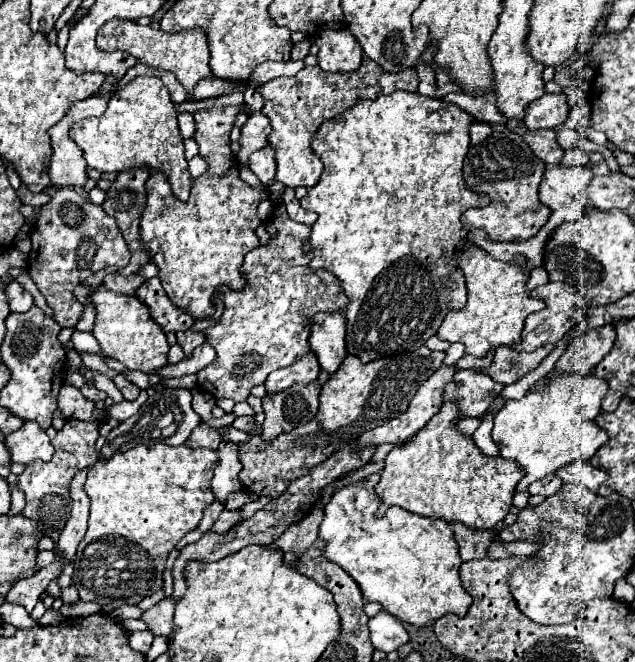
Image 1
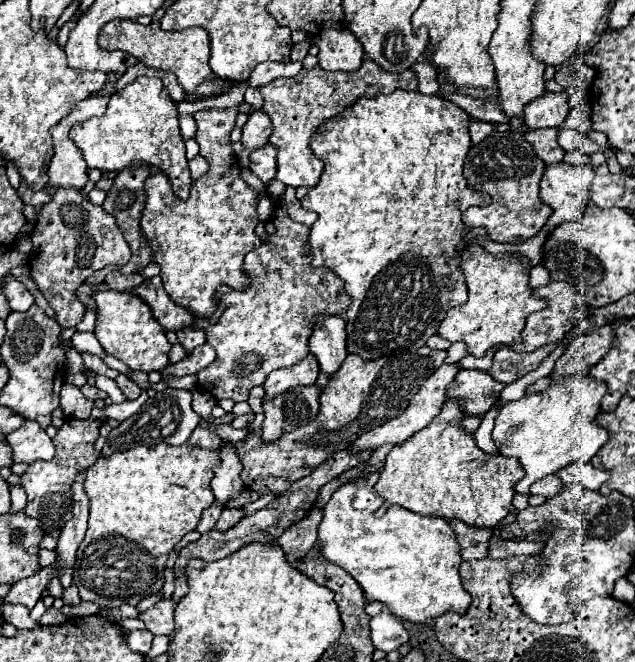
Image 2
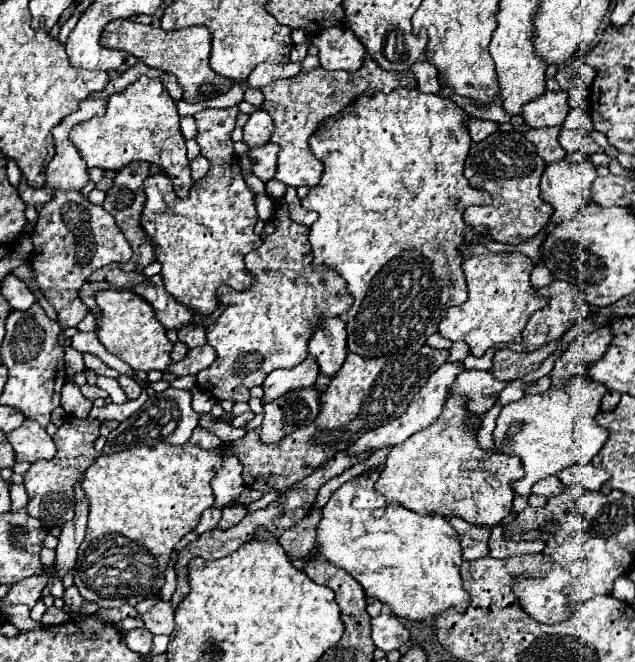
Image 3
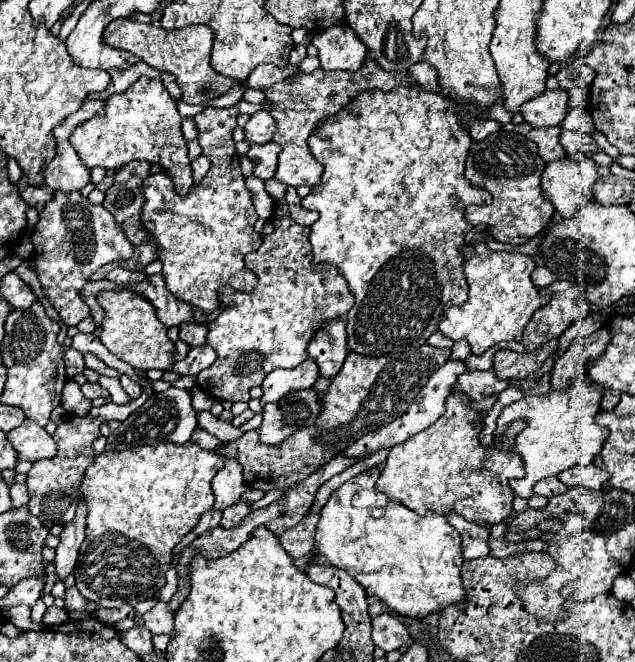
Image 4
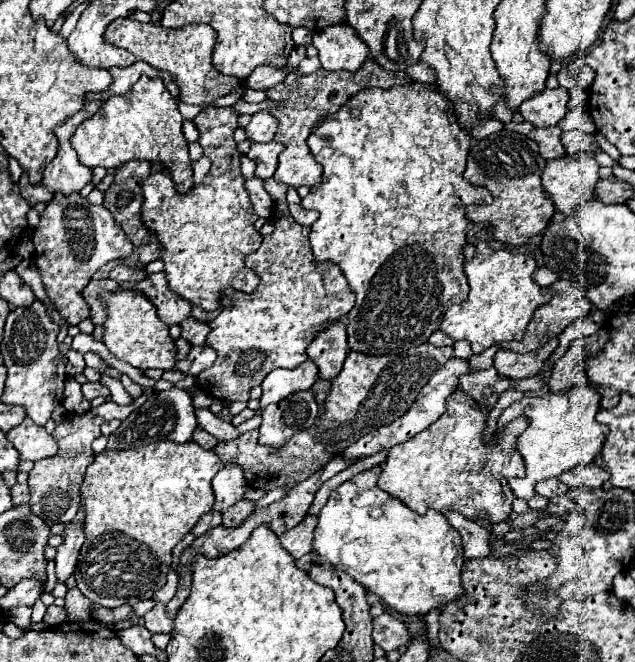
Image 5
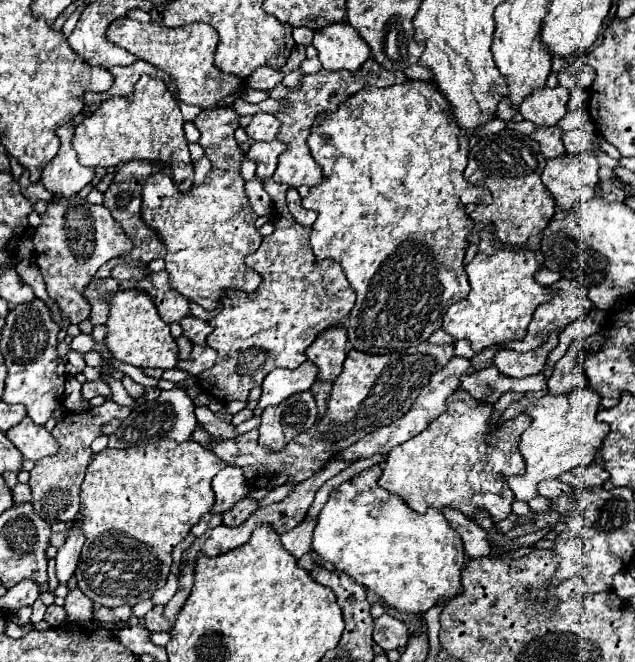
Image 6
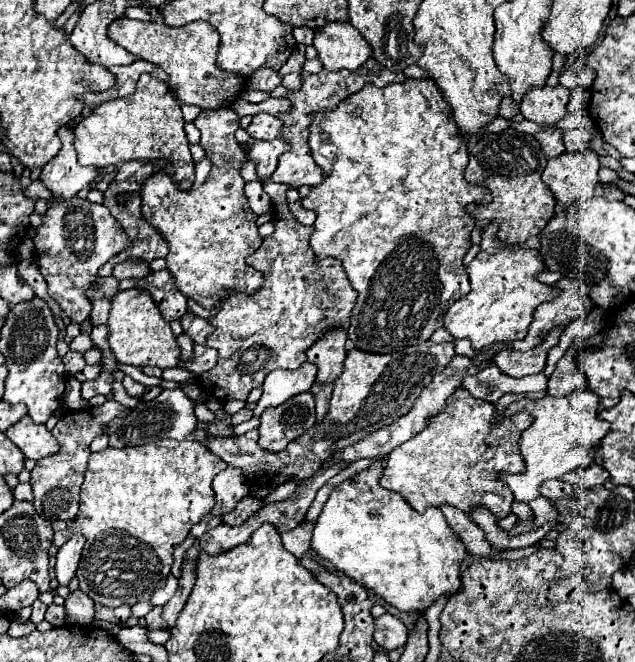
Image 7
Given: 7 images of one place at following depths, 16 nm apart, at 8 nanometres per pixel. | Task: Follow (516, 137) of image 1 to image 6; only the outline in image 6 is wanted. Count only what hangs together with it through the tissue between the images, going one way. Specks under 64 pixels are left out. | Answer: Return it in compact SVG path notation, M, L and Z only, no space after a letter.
M506 128L498 134L480 138L470 148L464 176L474 186L486 186L492 192L494 200L488 206L468 206L468 216L474 222L492 222L496 226L496 238L500 242L524 246L530 236L536 236L546 228L556 212L554 198L540 180L544 166L546 158L542 156L540 146L532 136Z

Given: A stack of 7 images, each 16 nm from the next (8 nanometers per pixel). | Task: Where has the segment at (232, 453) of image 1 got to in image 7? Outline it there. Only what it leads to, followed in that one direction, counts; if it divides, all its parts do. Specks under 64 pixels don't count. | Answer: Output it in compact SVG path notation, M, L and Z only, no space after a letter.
M226 468L214 478L214 492L216 492L216 506L212 508L212 516L230 514L240 498L244 498L250 490L244 482L244 474L238 468Z

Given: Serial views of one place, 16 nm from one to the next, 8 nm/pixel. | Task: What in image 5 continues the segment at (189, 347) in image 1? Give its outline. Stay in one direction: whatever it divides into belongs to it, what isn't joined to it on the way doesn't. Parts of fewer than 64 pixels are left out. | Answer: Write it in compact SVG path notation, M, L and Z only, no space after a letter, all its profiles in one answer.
M190 316L180 326L182 326L182 338L186 338L190 344L194 344L194 346L196 344L206 344L206 336L210 332L210 326L206 322L200 322L200 320Z

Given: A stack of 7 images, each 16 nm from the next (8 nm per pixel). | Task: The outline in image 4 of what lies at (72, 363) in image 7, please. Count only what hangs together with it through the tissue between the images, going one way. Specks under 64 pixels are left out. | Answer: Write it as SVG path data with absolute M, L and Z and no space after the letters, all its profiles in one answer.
M68 348L68 350L66 350L64 362L66 362L66 372L68 372L70 378L84 370L84 358L82 358L82 354L78 354L74 348Z

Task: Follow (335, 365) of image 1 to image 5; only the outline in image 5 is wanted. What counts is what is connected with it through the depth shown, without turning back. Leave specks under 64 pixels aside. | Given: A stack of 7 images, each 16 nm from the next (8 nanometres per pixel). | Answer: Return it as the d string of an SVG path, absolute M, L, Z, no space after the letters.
M332 324L322 330L316 340L308 346L308 358L318 366L322 380L334 380L340 374L342 362L346 360L346 328L344 324Z

